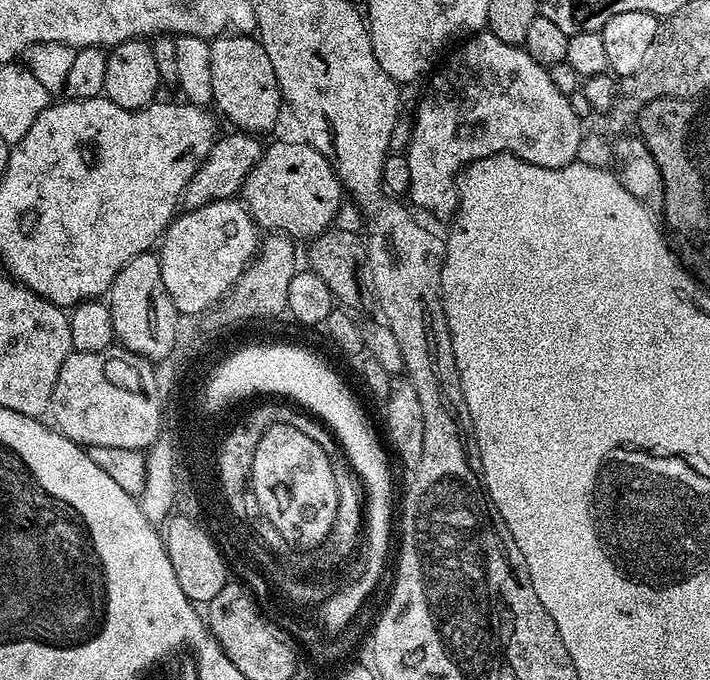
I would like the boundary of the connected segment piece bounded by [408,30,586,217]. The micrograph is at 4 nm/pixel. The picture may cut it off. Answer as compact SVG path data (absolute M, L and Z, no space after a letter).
M481 30L467 37L456 50L457 52L448 61L446 61L447 59L443 61L443 64L445 63L444 69L442 69L442 64L439 71L427 81L427 83L429 82L428 89L425 90L424 97L421 98L420 105L416 108L416 125L412 128L412 141L408 144L408 192L412 195L412 200L418 207L425 208L426 211L433 212L436 216L449 215L448 217L451 217L459 209L460 197L458 195L457 177L461 175L463 169L475 160L482 160L499 152L509 152L511 156L522 158L534 166L564 168L577 159L579 143L582 142L586 131L585 125L580 125L580 116L576 113L575 106L572 105L573 101L566 94L562 94L562 90L558 90L558 86L554 86L548 69L538 62L534 62L534 58L530 58L530 54L524 51L523 47L502 42L502 38L498 38L492 32Z

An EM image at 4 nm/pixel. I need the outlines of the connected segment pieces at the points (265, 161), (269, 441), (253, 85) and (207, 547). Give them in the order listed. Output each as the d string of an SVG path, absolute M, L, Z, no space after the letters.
M280 140L263 149L260 160L250 170L250 174L244 179L242 185L242 199L248 207L252 221L261 229L270 228L276 234L283 234L291 237L293 241L310 242L315 236L322 236L333 227L335 218L339 213L342 201L345 199L345 187L341 184L337 169L329 157L314 150L306 142L300 144L287 144Z
M276 424L262 435L254 453L250 487L263 514L293 549L319 549L333 535L337 483L338 473L330 466L322 446L294 426Z
M225 34L211 41L210 83L214 86L212 104L215 111L221 117L224 115L233 129L261 134L275 126L280 108L282 112L280 87L274 66L270 66L270 54L266 54L255 35Z
M173 515L163 525L162 539L170 558L170 566L174 566L174 578L178 578L178 586L182 586L182 594L186 594L186 598L193 604L207 606L222 590L222 586L230 583L228 561L199 519L196 521L188 516Z

